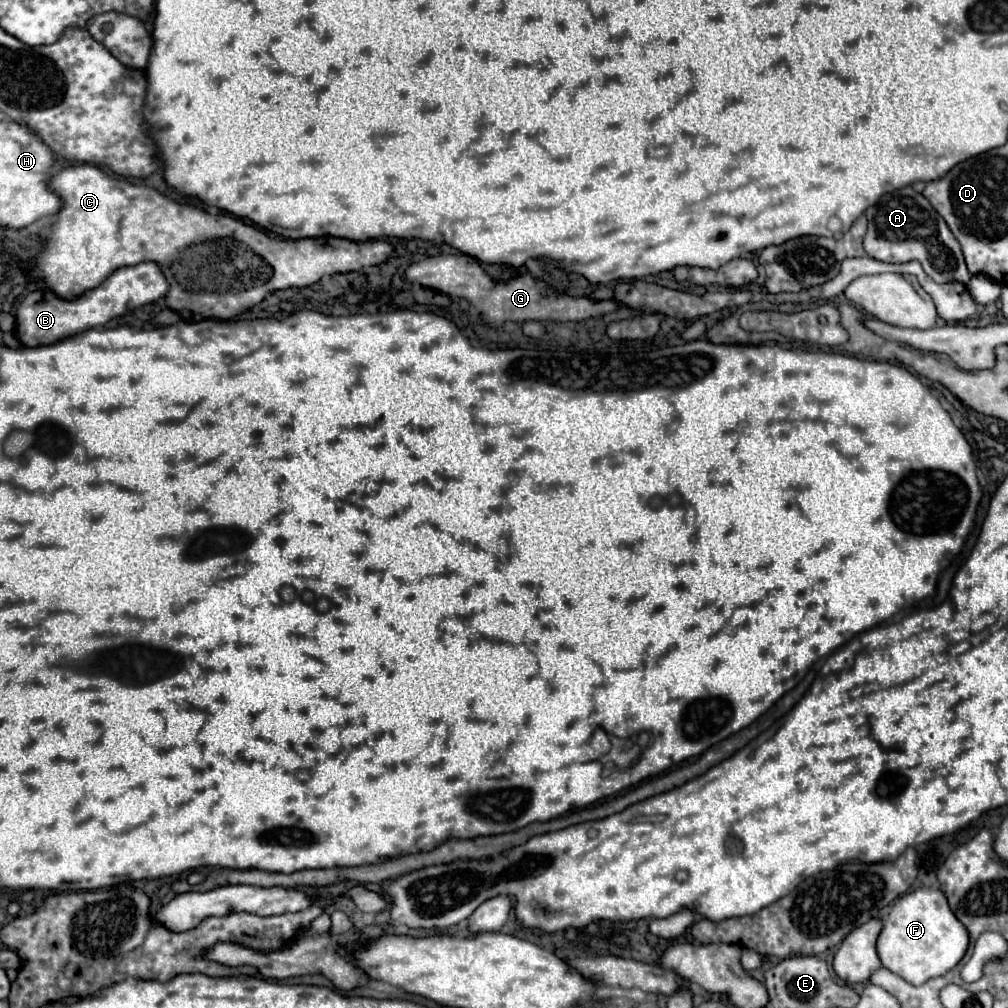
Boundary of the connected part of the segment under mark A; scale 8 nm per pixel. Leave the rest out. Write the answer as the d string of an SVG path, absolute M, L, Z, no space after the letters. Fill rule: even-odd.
M902 187L890 195L884 195L874 207L866 211L868 233L864 237L864 249L872 259L884 263L906 263L918 259L924 271L938 283L948 281L970 281L970 271L966 269L960 243L944 223L944 219L936 213L936 209L928 203L928 199L916 193L912 187Z

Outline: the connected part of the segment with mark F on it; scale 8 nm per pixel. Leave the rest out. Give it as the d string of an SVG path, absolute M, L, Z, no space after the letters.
M920 887L902 895L894 903L876 945L880 961L886 969L900 975L912 985L920 985L926 979L940 977L954 969L964 957L968 941L968 931L956 919L954 911L946 901L946 895L940 889Z

